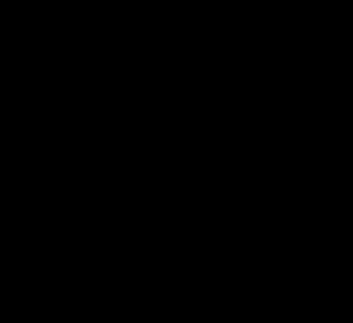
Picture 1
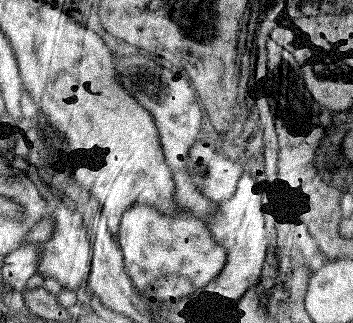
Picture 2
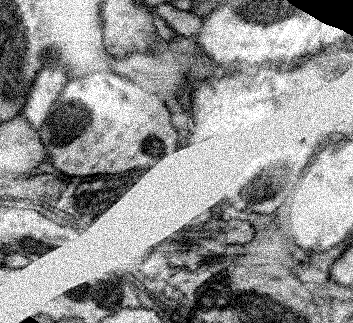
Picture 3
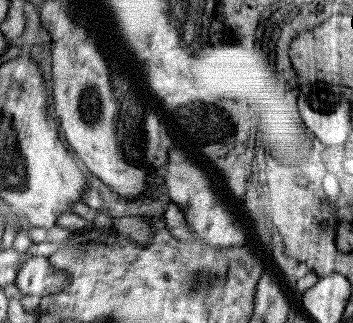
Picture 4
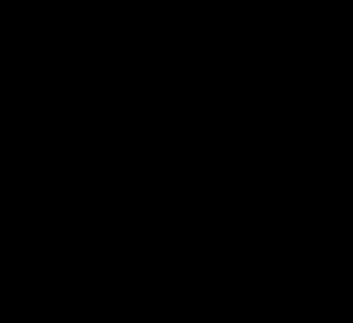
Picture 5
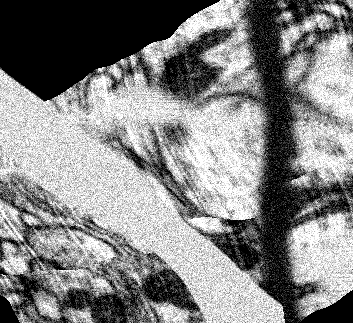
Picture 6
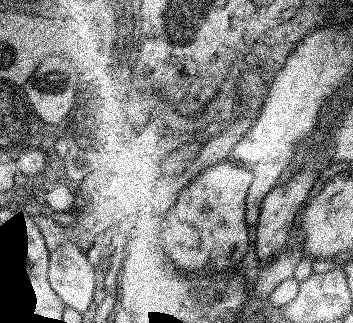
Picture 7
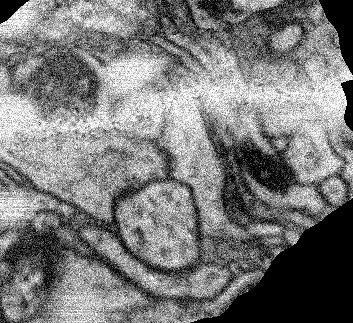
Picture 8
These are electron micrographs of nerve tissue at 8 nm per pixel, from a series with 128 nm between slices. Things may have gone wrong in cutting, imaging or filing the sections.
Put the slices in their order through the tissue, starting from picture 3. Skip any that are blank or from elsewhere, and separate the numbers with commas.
3, 6, 4, 7, 2, 8

